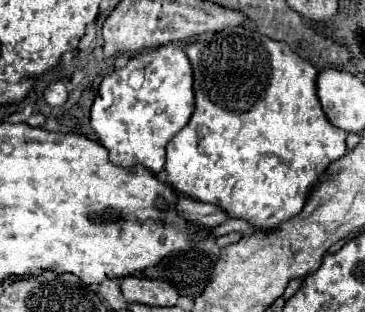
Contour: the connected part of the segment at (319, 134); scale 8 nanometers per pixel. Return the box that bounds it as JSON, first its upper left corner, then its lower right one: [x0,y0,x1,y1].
[165,25,347,229]

